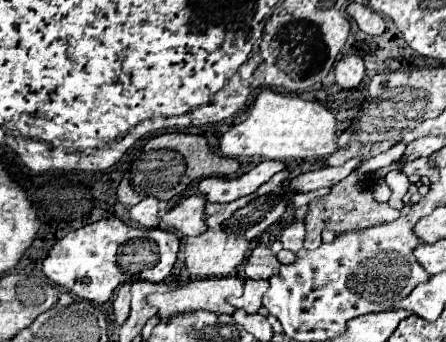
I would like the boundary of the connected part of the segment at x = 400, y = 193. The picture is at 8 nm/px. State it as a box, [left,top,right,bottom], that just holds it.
[384,170,410,210]

